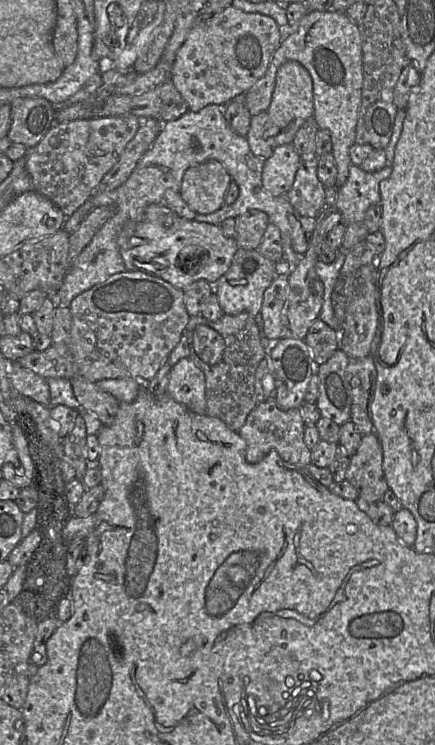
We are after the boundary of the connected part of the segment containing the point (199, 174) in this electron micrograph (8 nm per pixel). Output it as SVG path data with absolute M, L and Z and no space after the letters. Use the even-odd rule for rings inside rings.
M217 160L189 167L184 173L180 194L197 214L210 214L224 205L231 176Z

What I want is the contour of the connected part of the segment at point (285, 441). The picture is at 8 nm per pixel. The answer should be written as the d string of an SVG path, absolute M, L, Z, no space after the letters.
M276 400L258 403L249 413L238 434L246 441L246 460L249 463L261 461L271 450L278 452L280 457L296 466L307 466L311 463L311 450L304 442L305 424L299 408L282 410Z

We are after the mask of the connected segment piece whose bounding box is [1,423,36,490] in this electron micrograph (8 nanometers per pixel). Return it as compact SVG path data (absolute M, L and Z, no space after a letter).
M10 423L12 428L13 449L5 458L2 466L3 479L20 490L34 485L36 481L36 467L30 456L28 442L17 423Z

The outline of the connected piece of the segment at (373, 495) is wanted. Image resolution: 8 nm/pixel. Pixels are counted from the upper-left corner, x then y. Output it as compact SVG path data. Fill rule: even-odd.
M375 433L362 435L357 451L350 456L346 480L358 492L361 504L382 501L388 484L383 470L383 451Z

